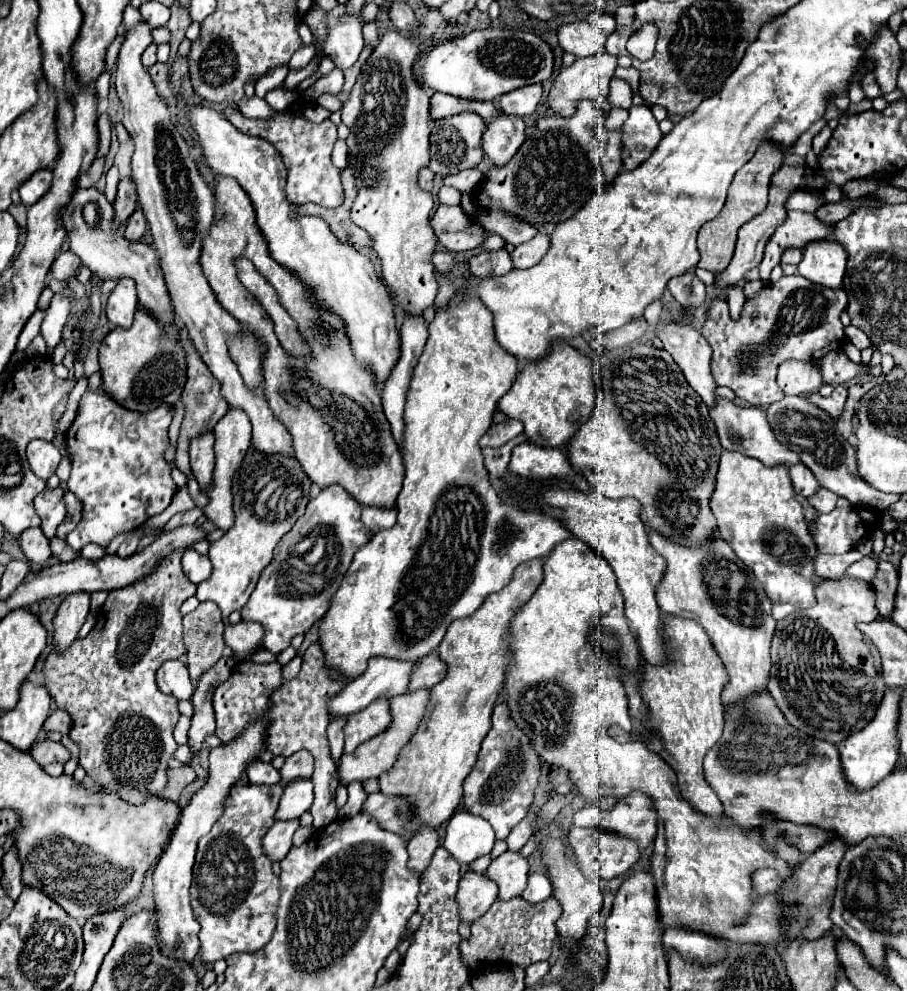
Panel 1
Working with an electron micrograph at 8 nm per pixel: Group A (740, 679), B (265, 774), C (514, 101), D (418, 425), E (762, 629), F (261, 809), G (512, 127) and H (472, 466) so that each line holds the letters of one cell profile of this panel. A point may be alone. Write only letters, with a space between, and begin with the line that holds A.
A E
B
C
D H
F
G

